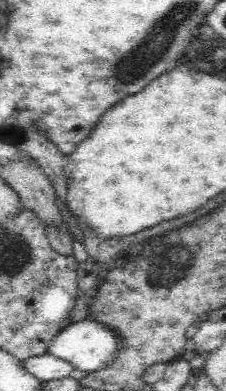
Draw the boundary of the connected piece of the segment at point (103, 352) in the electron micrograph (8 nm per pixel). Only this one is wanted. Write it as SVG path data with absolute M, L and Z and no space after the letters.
M85 319L68 325L59 334L52 337L48 343L48 348L46 348L46 353L68 363L74 370L91 373L110 366L112 358L118 350L120 350L119 340L108 329L104 329L94 321Z

